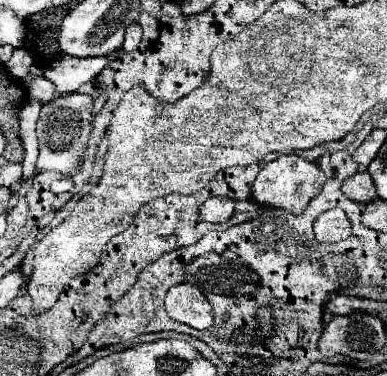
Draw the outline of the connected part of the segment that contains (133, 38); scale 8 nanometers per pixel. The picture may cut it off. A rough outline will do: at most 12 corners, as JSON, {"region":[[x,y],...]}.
{"region":[[139,23],[129,25],[125,31],[123,51],[135,51],[141,43]]}

